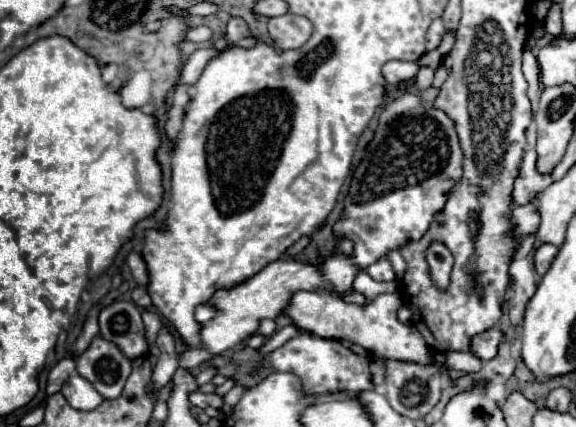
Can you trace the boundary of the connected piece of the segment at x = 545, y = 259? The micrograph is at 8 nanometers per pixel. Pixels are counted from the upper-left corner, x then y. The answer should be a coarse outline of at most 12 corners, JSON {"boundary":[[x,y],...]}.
{"boundary":[[541,245],[535,251],[535,271],[545,275],[551,267],[557,247]]}

